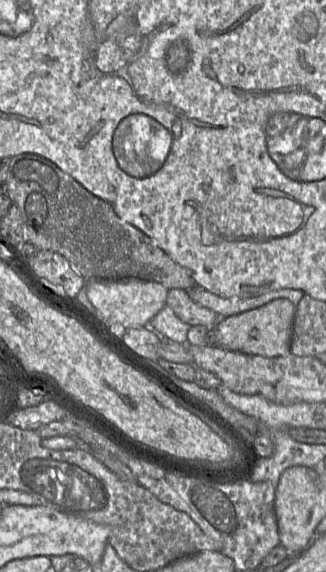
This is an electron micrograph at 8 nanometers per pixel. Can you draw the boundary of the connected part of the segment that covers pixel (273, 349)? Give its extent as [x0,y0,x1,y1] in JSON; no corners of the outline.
[213,298,296,358]

